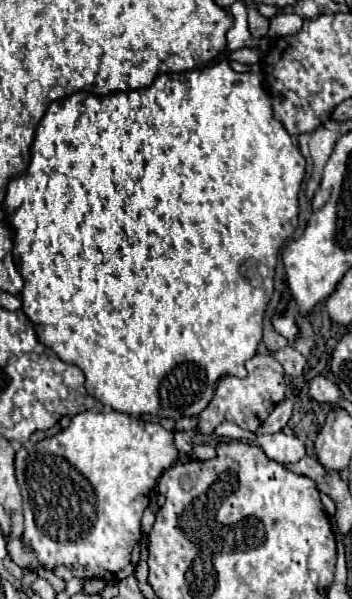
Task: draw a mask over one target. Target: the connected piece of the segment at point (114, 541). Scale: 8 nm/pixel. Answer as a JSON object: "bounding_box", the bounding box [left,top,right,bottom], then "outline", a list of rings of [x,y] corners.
{"bounding_box":[16,411,178,581],"outline":[[[84,411],[84,413],[78,413],[66,431],[60,431],[58,435],[54,437],[48,437],[44,441],[38,441],[36,445],[32,447],[22,447],[18,453],[16,453],[16,477],[18,477],[18,483],[20,483],[20,489],[22,489],[22,497],[24,497],[24,539],[28,543],[30,549],[34,549],[38,553],[38,559],[40,563],[44,565],[44,569],[50,569],[54,575],[62,577],[62,579],[72,579],[72,577],[78,577],[78,579],[88,579],[88,577],[100,577],[104,581],[110,581],[110,579],[122,579],[122,577],[128,577],[128,575],[134,575],[134,569],[136,569],[136,561],[138,557],[132,557],[132,547],[140,541],[142,537],[142,531],[140,531],[140,519],[142,519],[142,513],[144,509],[148,507],[150,503],[150,491],[152,487],[156,485],[158,477],[176,463],[178,459],[178,449],[174,445],[174,433],[166,431],[160,423],[148,423],[148,421],[140,421],[138,417],[132,417],[132,415],[126,415],[126,413],[118,413],[118,411],[110,411],[110,413],[94,413],[94,411]]]}

